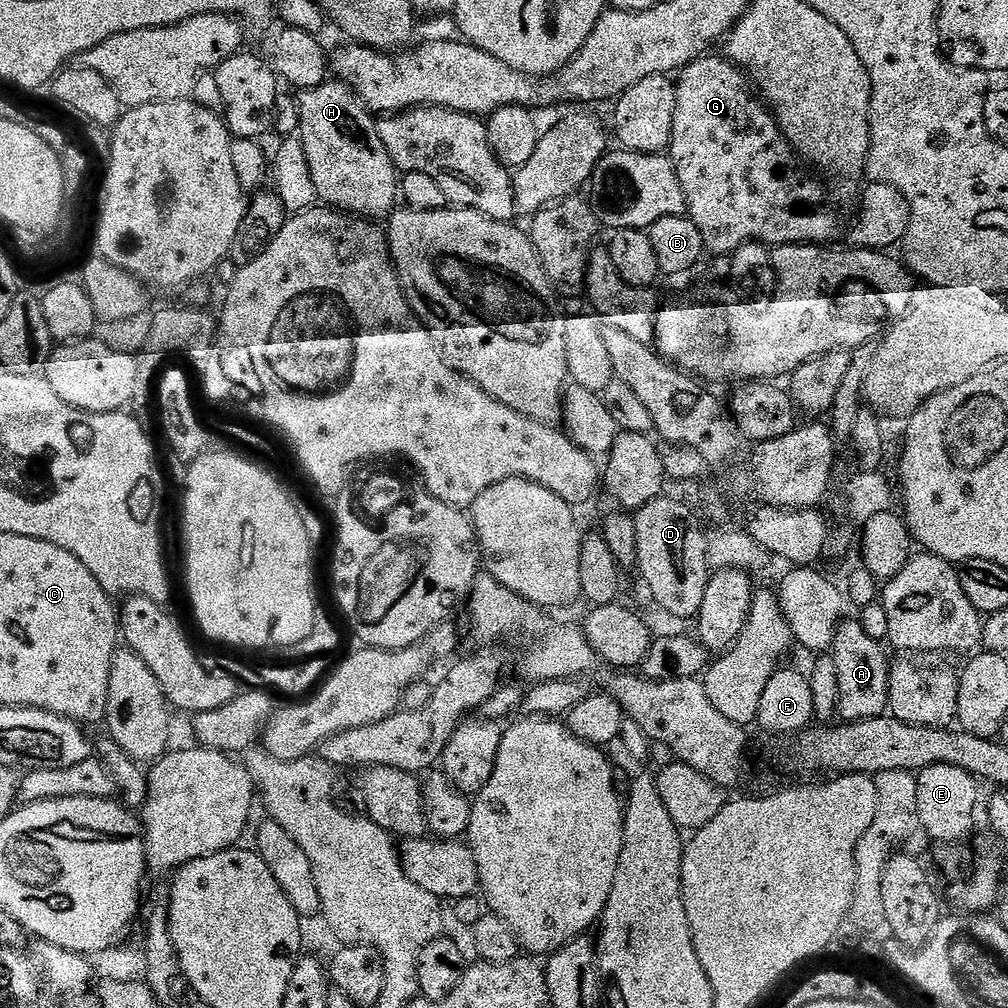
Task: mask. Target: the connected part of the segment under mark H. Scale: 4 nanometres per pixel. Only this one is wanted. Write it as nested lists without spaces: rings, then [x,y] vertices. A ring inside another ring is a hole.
[[[325,82],[317,88],[306,88],[299,93],[300,131],[298,139],[304,144],[310,174],[314,174],[317,201],[338,212],[346,212],[373,222],[392,215],[398,204],[398,169],[392,164],[382,138],[378,138],[377,117],[356,97],[356,92],[343,82]]]

